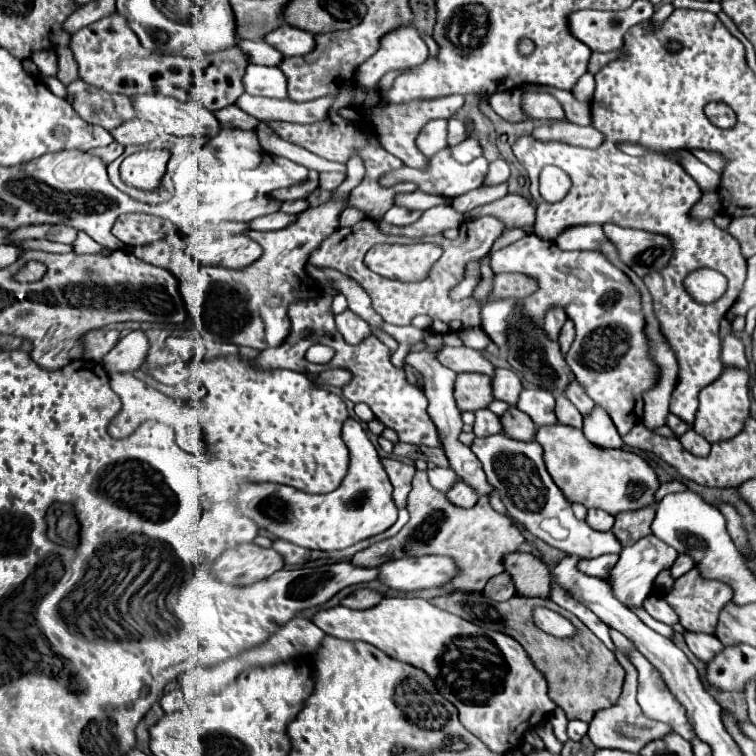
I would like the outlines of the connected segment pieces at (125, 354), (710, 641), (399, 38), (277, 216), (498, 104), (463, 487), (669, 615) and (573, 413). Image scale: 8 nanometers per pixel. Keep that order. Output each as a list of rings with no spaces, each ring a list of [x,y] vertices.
[[[130,331],[126,337],[118,341],[118,345],[102,359],[102,365],[108,373],[130,373],[140,369],[148,351],[146,335],[138,331]]]
[[[686,631],[684,633],[686,645],[688,649],[700,659],[700,661],[710,661],[716,653],[718,653],[718,639],[714,635],[706,635],[706,633],[692,633]]]
[[[416,27],[396,29],[384,37],[382,47],[376,55],[372,55],[364,65],[360,65],[356,73],[356,81],[360,87],[374,89],[384,73],[392,69],[408,69],[422,65],[428,59],[428,47],[424,39],[418,35]]]
[[[278,211],[278,213],[258,217],[258,219],[250,221],[250,227],[256,229],[256,231],[278,231],[278,229],[284,229],[290,223],[294,223],[294,219],[296,219],[296,215],[288,215],[288,213]]]
[[[510,89],[502,93],[494,93],[490,97],[490,107],[496,115],[500,115],[508,123],[526,121],[528,115],[522,111],[522,93],[520,89]]]
[[[456,481],[456,483],[446,491],[446,497],[448,497],[454,505],[472,507],[472,505],[476,505],[476,501],[478,501],[480,495],[478,495],[470,485],[466,485],[464,481]]]
[[[662,591],[650,593],[650,595],[646,597],[646,601],[644,601],[644,609],[646,609],[654,619],[658,619],[658,621],[662,621],[662,623],[666,623],[666,625],[670,625],[670,627],[680,621],[678,615],[676,615],[676,611],[664,601],[664,593],[662,593]]]
[[[556,393],[556,417],[564,425],[572,425],[578,429],[582,425],[580,411],[572,405],[572,401],[568,401],[568,397],[564,393]]]

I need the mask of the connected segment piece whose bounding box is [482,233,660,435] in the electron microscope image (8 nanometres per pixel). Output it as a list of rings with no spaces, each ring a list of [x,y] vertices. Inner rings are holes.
[[[534,233],[492,253],[490,267],[494,273],[524,271],[540,281],[540,289],[526,299],[494,299],[486,303],[482,307],[482,329],[488,337],[500,349],[506,349],[506,329],[512,311],[522,309],[528,321],[539,324],[548,309],[564,309],[576,327],[576,341],[566,355],[566,363],[594,403],[608,409],[618,433],[626,435],[642,419],[642,395],[660,379],[660,369],[650,355],[644,333],[646,321],[640,289],[606,255],[598,251],[562,251],[554,241],[544,241]]]

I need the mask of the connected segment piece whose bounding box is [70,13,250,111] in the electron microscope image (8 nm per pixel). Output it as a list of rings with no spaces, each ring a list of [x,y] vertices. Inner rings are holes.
[[[118,13],[76,31],[72,35],[70,49],[80,67],[80,79],[84,79],[88,85],[128,97],[140,93],[158,93],[174,97],[178,101],[194,99],[194,89],[198,87],[202,89],[202,105],[206,105],[206,109],[210,111],[236,103],[236,99],[244,93],[242,77],[250,63],[248,55],[238,45],[232,45],[218,53],[200,53],[198,57],[148,51],[140,45],[138,37],[132,33],[132,29],[128,29],[128,23]]]

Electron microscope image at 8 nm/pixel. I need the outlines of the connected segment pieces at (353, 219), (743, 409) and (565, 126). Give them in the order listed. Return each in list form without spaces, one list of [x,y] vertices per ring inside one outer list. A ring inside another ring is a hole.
[[[346,207],[346,209],[342,211],[342,215],[340,215],[340,227],[352,227],[354,223],[362,221],[364,217],[366,217],[366,215],[364,215],[364,213],[360,213],[358,209]]]
[[[724,365],[722,375],[700,391],[700,407],[692,429],[698,431],[698,435],[702,435],[708,443],[736,437],[744,429],[744,421],[750,417],[750,379],[752,377],[746,369]]]
[[[556,123],[556,125],[542,125],[534,129],[532,137],[536,141],[548,143],[548,141],[558,141],[566,143],[572,147],[582,147],[582,149],[595,149],[601,145],[604,140],[602,133],[592,126],[582,127],[574,123]]]

